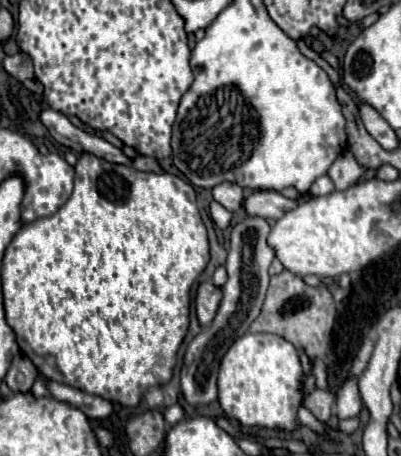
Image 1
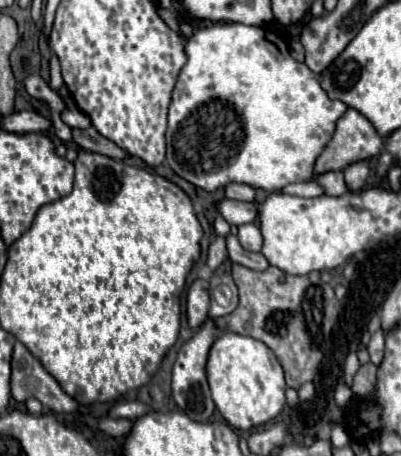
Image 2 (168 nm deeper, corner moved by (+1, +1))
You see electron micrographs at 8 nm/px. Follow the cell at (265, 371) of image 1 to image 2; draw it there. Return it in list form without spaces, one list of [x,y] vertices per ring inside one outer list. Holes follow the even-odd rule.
[[[222,333],[216,337],[208,353],[206,375],[212,399],[232,429],[247,431],[268,423],[284,407],[284,371],[274,353],[258,339],[236,333]]]

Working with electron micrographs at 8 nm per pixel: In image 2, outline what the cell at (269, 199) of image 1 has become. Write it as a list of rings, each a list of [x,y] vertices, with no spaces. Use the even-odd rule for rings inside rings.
[[[220,199],[220,201],[216,201],[214,209],[230,225],[252,223],[256,219],[256,215],[258,215],[258,205],[256,203],[244,203],[244,201],[234,201],[234,199]]]

